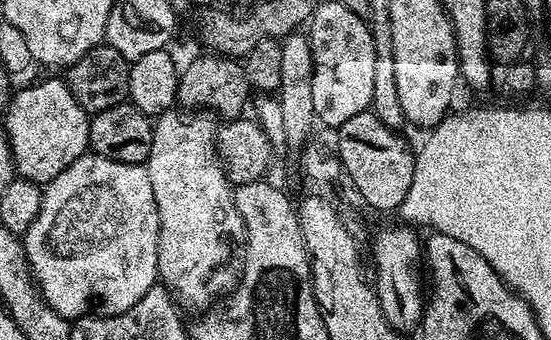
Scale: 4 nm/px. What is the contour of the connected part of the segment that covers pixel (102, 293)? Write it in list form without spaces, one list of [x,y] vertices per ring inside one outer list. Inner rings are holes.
[[[94,152],[81,155],[77,160],[73,160],[73,164],[69,164],[69,168],[65,168],[65,172],[61,172],[61,176],[57,176],[53,181],[43,186],[41,212],[37,212],[37,220],[33,220],[33,224],[29,224],[29,228],[26,234],[22,235],[21,241],[25,248],[25,256],[31,269],[31,275],[35,277],[36,286],[43,293],[43,298],[49,304],[49,308],[53,308],[61,317],[74,320],[84,317],[88,311],[102,316],[104,314],[120,314],[129,308],[133,308],[133,304],[137,304],[137,300],[146,296],[149,288],[157,285],[159,278],[159,265],[157,264],[159,217],[157,216],[157,200],[153,196],[153,184],[149,184],[146,165],[125,164],[117,160],[103,158]]]

